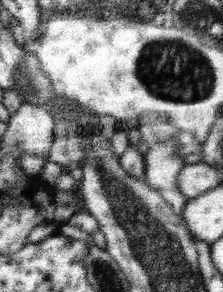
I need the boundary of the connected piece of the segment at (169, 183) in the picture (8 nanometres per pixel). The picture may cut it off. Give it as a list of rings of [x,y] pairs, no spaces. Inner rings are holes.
[[[168,141],[168,143],[158,143],[150,145],[150,149],[145,158],[145,174],[144,179],[148,183],[150,188],[156,189],[163,197],[164,200],[171,204],[172,210],[176,213],[176,216],[181,218],[181,212],[188,198],[186,198],[179,190],[176,184],[177,176],[181,171],[181,168],[186,165],[180,159],[180,157],[174,155],[174,148],[177,148],[176,141]]]

